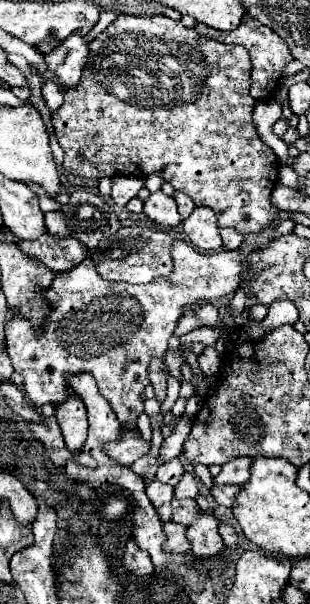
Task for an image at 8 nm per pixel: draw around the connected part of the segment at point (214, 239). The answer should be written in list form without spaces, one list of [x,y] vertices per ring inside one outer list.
[[[195,207],[193,213],[183,221],[183,229],[191,243],[203,251],[215,251],[223,245],[217,215],[209,207]]]

